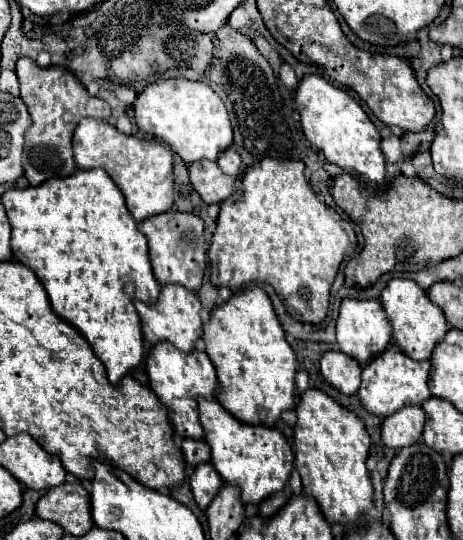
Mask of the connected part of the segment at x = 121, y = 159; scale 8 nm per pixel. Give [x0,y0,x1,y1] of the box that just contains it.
[73,117,173,221]

